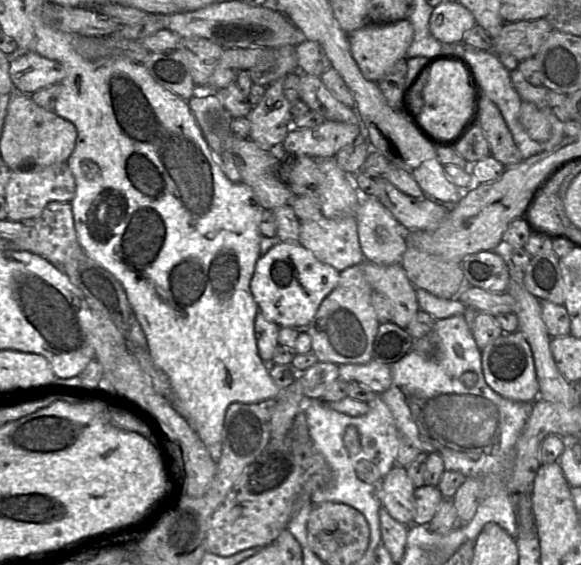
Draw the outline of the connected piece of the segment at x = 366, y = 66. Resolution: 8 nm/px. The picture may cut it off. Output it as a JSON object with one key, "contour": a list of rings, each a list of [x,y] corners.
{"contour":[[[404,19],[387,24],[369,24],[347,35],[351,54],[362,75],[367,80],[378,82],[398,60],[407,58],[414,28],[408,19]]]}

